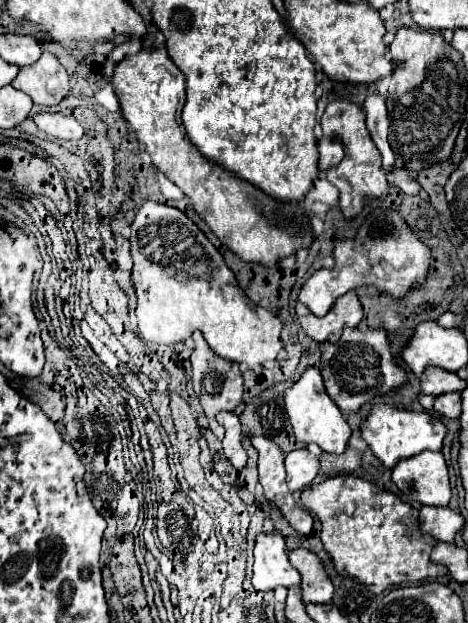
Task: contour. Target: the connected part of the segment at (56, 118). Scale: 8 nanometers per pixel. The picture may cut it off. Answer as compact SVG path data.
M38 113L34 117L34 123L40 131L48 133L54 139L80 139L84 135L82 125L74 117L66 117L62 113Z

